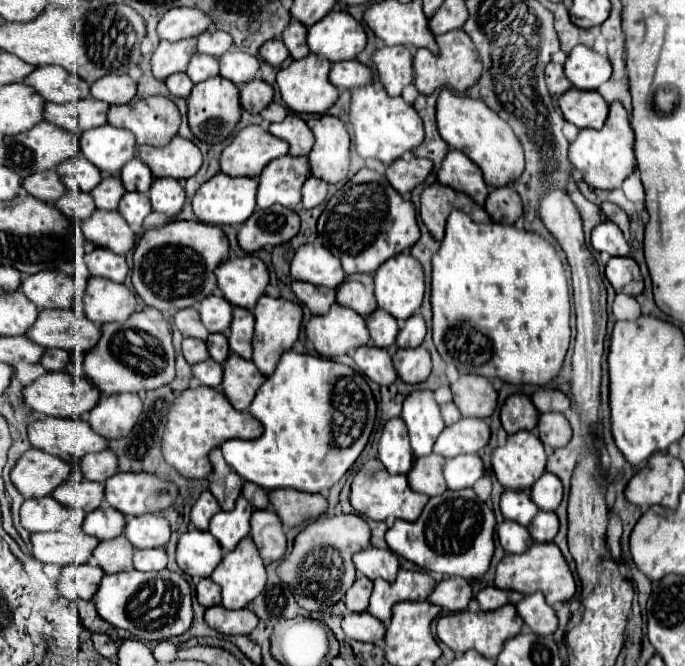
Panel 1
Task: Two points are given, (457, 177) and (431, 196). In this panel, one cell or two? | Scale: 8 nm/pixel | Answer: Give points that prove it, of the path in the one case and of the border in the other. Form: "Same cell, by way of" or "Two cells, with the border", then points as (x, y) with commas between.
Two cells, with the border (436, 181), (449, 188), (454, 188), (459, 192), (468, 194), (468, 197), (471, 197), (477, 204), (484, 206)

